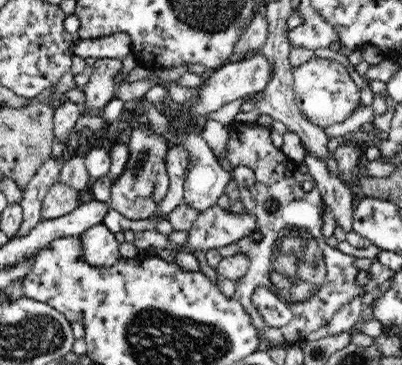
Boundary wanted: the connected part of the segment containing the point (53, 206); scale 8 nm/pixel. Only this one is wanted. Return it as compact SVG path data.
M57 182L45 196L41 217L42 219L57 219L77 208L80 203L79 191Z

